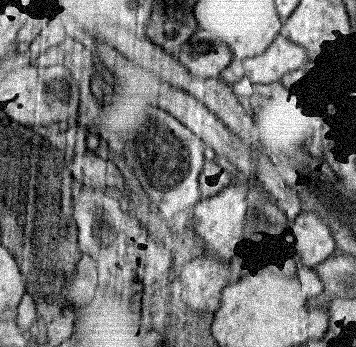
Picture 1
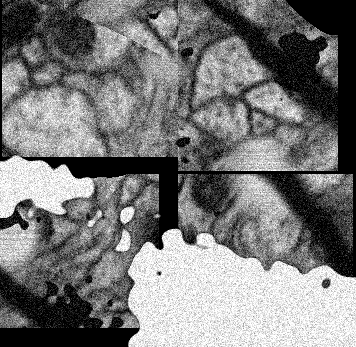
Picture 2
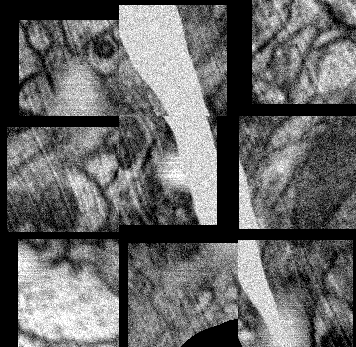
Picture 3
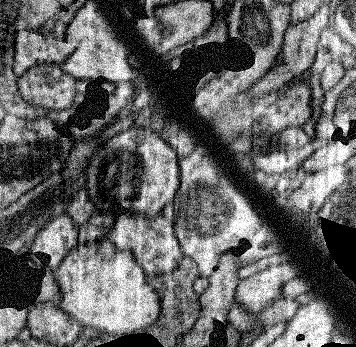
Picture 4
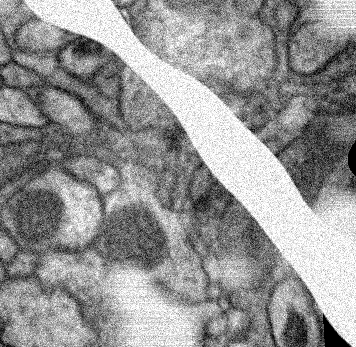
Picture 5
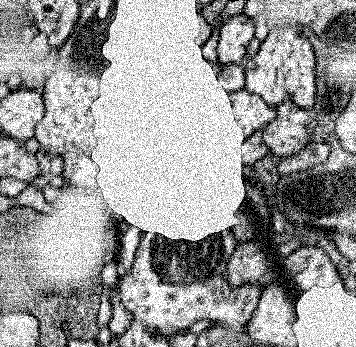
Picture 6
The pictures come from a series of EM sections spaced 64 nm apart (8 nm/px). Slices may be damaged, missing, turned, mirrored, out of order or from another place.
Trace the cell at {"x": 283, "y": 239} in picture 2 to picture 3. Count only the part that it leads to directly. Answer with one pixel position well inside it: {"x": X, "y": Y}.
{"x": 275, "y": 172}

